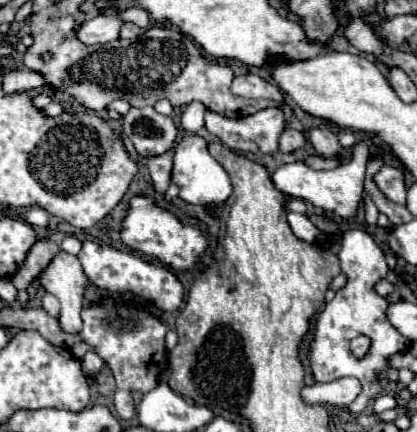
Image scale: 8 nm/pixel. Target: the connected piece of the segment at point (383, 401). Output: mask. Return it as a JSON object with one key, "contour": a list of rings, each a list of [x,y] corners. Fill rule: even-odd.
{"contour":[[[380,395],[380,397],[374,399],[372,411],[378,415],[378,413],[382,413],[382,411],[386,411],[386,409],[392,409],[392,407],[396,407],[396,399],[394,399],[392,395]]]}

